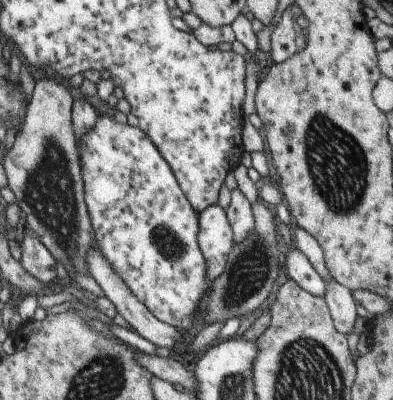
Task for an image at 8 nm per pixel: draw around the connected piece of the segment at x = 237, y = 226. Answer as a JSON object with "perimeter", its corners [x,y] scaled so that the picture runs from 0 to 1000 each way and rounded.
{"perimeter":[[[606,463],[588,475],[588,505],[573,528],[590,568],[595,610],[621,603],[623,590],[646,578],[646,540],[639,508],[606,473]]]}

